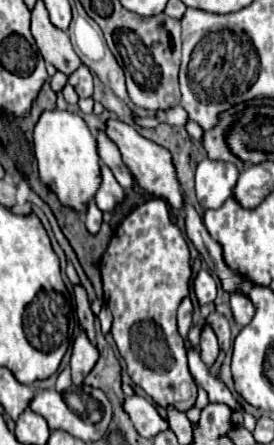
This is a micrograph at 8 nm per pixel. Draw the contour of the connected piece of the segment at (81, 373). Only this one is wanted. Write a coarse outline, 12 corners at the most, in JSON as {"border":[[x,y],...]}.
{"border":[[80,333],[72,349],[72,383],[82,385],[98,361],[96,347]]}

